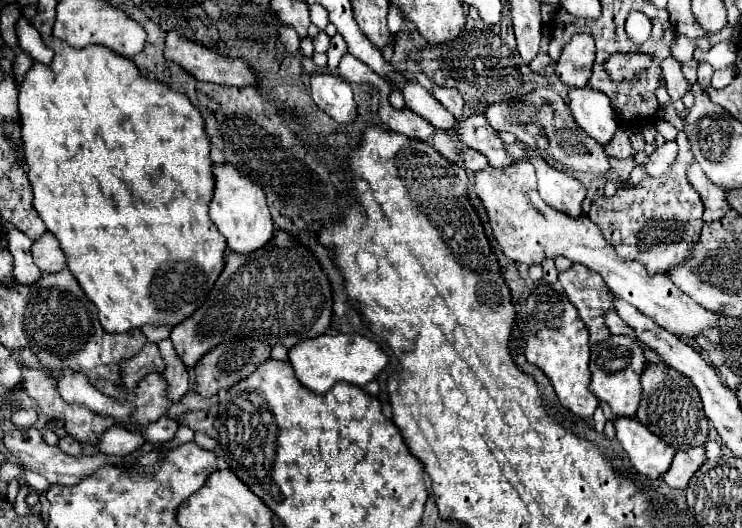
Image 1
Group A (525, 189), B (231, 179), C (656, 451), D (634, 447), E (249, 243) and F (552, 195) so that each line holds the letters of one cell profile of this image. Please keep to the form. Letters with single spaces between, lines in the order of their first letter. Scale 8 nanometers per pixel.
A
B E
C D
F

